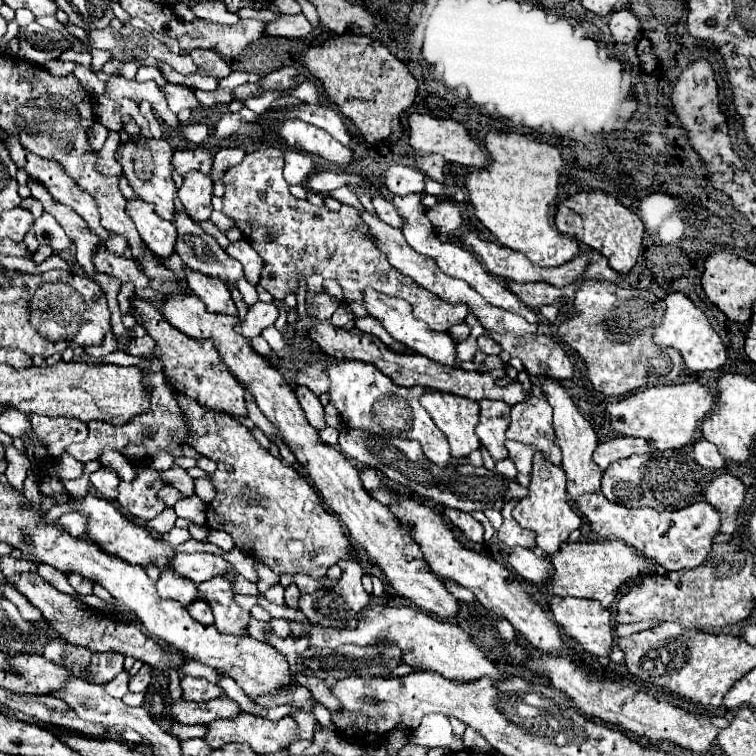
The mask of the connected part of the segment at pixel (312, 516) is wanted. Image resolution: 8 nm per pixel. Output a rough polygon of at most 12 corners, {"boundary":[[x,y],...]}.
{"boundary":[[183,394],[207,528],[275,574],[355,556],[305,476]]}

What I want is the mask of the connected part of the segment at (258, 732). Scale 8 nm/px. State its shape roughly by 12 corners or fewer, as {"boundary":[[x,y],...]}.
{"boundary":[[241,712],[215,720],[203,740],[217,750],[245,742],[253,752],[277,752],[299,740],[291,716],[277,722]]}

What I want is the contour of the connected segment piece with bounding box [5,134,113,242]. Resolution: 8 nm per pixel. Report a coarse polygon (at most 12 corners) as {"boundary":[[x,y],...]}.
{"boundary":[[7,136],[11,160],[71,206],[103,242],[101,226],[93,196],[83,192],[63,166],[31,154]]}

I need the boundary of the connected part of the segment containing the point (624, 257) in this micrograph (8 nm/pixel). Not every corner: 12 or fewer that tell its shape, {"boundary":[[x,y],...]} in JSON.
{"boundary":[[605,192],[559,202],[555,226],[627,274],[643,222]]}

